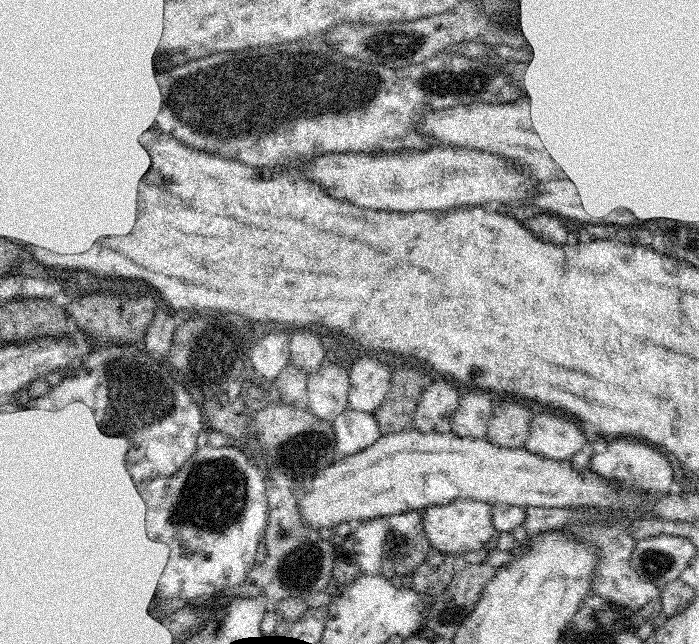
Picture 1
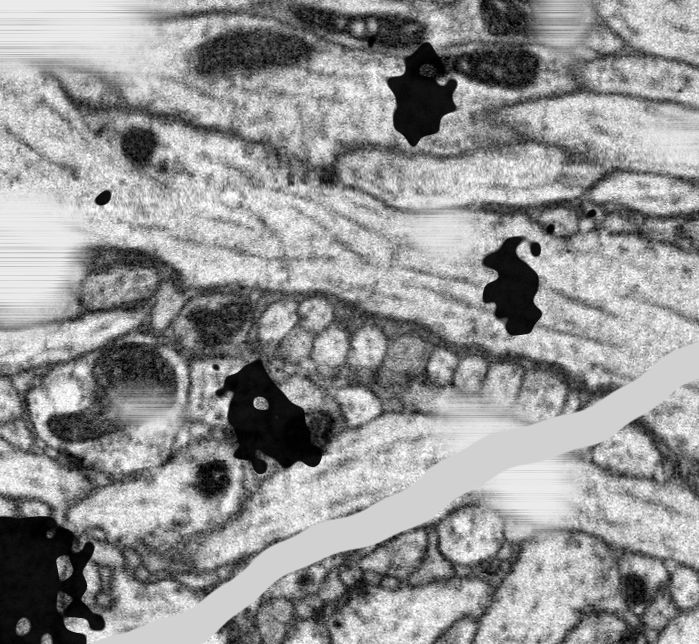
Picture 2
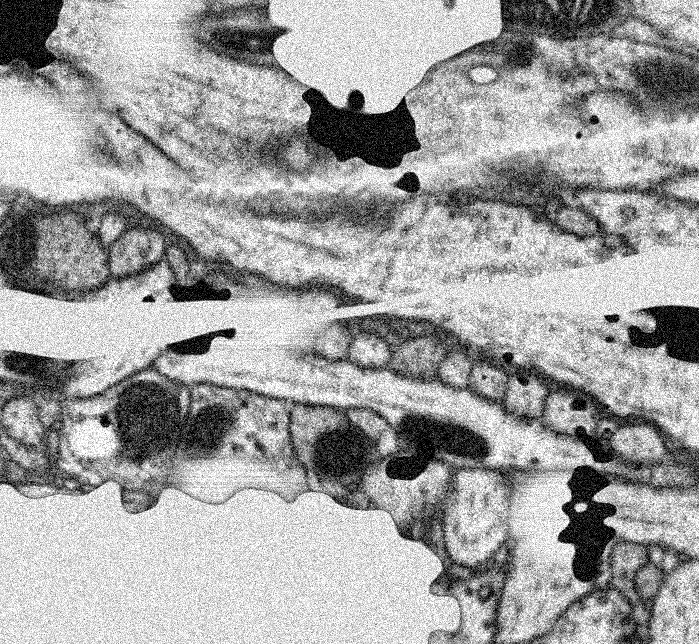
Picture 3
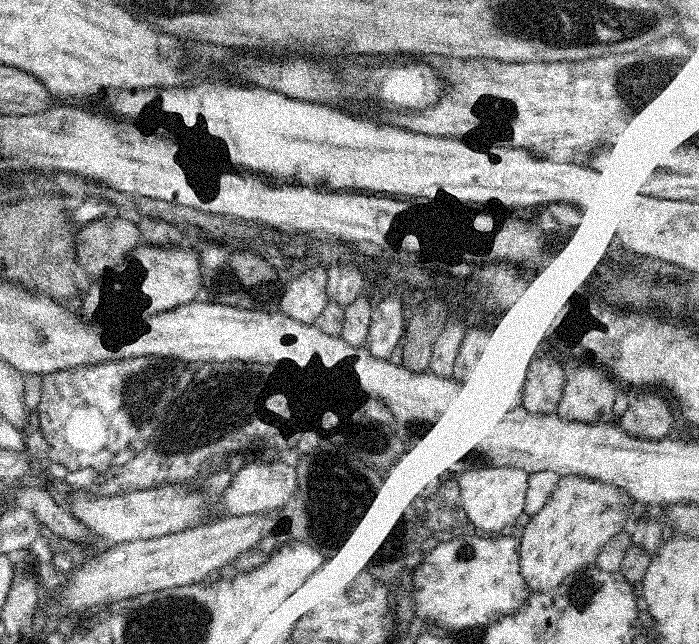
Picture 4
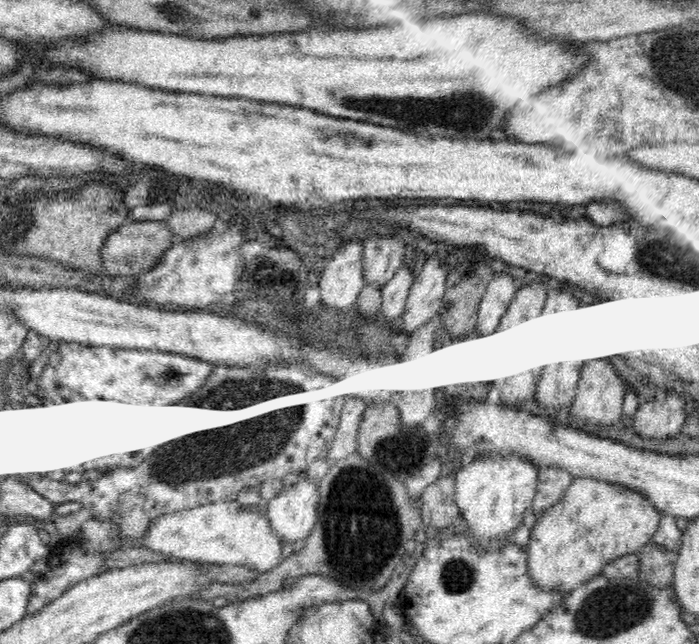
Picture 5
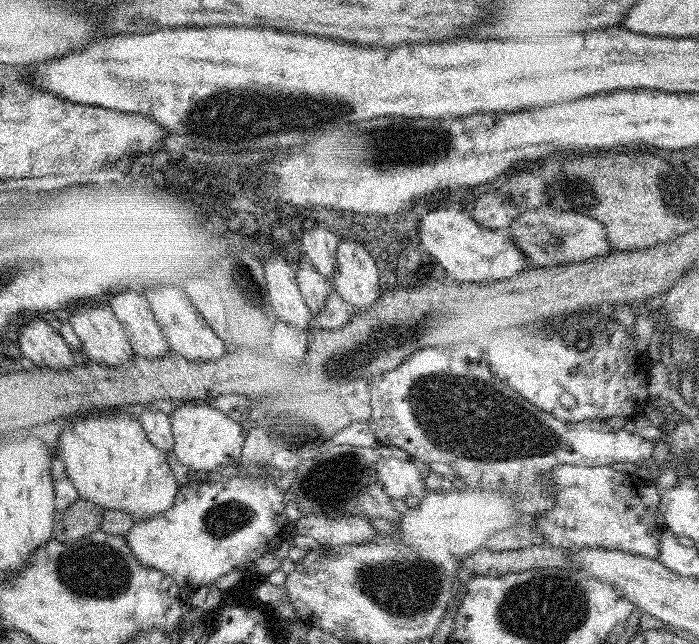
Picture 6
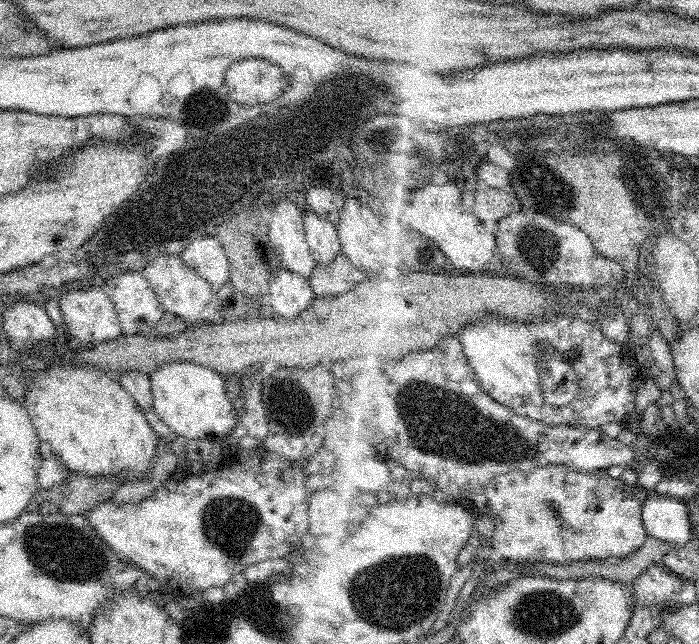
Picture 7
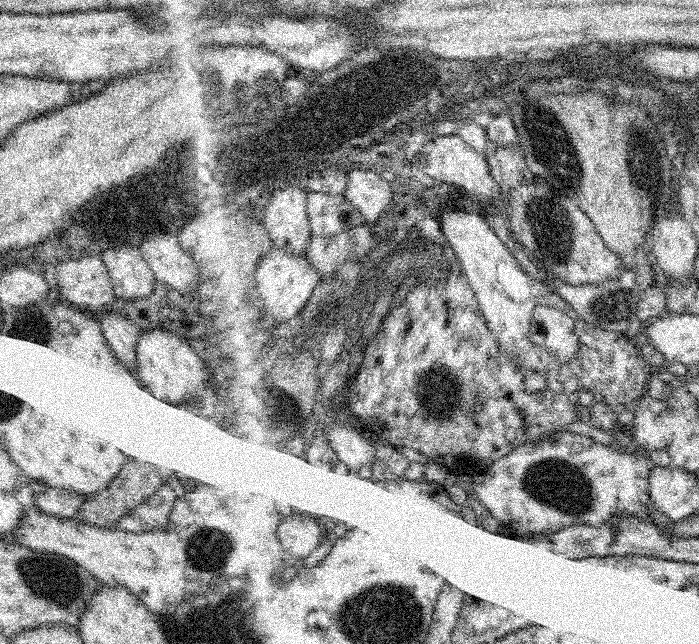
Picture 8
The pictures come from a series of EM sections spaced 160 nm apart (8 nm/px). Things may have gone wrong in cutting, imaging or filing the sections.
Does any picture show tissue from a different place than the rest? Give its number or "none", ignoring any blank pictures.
none

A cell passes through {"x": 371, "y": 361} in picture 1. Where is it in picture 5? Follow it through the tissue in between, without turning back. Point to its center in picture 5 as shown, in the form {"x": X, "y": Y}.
{"x": 424, "y": 303}

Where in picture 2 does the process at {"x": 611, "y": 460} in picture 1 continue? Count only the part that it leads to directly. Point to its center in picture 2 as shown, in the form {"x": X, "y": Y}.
{"x": 631, "y": 449}

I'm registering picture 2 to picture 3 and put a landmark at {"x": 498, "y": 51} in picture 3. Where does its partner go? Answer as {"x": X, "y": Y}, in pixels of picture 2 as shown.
{"x": 506, "y": 68}

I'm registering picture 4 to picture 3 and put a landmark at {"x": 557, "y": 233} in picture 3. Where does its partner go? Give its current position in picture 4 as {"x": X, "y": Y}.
{"x": 543, "y": 224}

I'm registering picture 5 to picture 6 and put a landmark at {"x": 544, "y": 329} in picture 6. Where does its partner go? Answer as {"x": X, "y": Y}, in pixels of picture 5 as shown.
{"x": 158, "y": 328}

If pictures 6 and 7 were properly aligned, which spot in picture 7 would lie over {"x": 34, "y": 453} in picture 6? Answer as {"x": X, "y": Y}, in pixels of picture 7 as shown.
{"x": 17, "y": 437}

